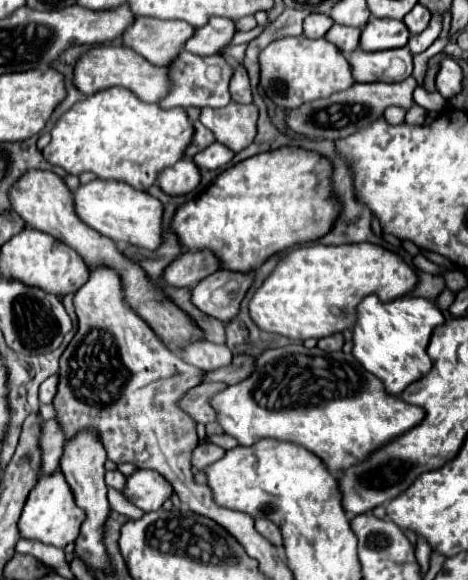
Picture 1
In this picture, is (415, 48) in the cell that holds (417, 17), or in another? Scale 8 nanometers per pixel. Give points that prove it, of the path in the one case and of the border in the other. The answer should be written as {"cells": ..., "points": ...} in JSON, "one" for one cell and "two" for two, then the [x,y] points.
{"cells":"two","points":[[411,35],[421,34],[422,32],[424,32],[424,30],[426,30],[426,28],[428,27],[428,24],[430,23],[431,15]]}

